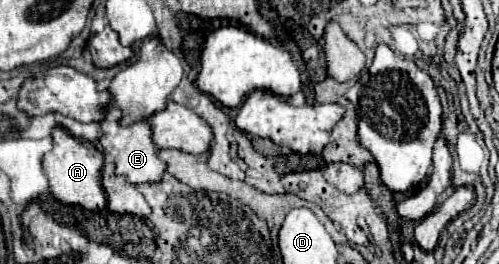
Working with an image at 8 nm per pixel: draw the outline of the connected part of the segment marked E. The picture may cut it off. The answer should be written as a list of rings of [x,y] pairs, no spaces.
[[[114,106],[106,110],[106,120],[102,122],[104,138],[102,148],[104,150],[116,150],[116,174],[124,176],[130,184],[154,184],[162,180],[162,174],[166,172],[166,162],[158,158],[158,146],[154,146],[152,130],[148,122],[138,122],[134,126],[120,126],[122,112]]]

